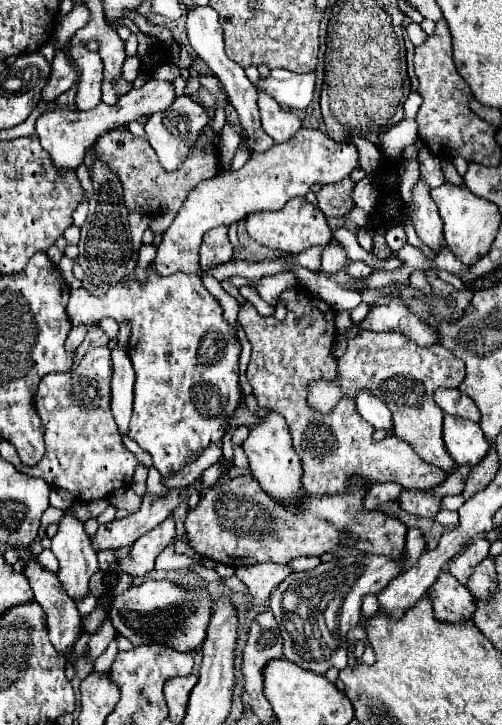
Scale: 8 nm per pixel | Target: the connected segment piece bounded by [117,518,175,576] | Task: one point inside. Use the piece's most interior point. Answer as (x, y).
(140, 560)

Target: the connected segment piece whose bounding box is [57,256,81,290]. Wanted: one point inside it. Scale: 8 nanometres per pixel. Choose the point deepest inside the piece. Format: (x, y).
(65, 266)

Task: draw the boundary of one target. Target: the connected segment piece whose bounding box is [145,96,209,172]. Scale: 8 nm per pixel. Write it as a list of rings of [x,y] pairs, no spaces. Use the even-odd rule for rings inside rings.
[[[179,96],[165,112],[155,112],[149,118],[149,122],[145,126],[147,140],[153,146],[153,150],[157,152],[159,162],[167,172],[177,170],[183,164],[183,158],[187,158],[187,154],[191,152],[191,146],[199,140],[199,132],[203,130],[203,126],[207,122],[209,122],[209,116],[207,116],[205,108],[199,106],[189,96]]]

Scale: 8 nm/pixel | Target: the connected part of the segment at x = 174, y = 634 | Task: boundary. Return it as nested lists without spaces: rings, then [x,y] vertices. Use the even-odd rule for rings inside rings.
[[[147,580],[143,584],[131,584],[123,594],[113,598],[109,620],[113,622],[113,628],[117,630],[117,634],[129,638],[133,644],[159,640],[159,642],[171,644],[173,648],[195,650],[197,646],[201,646],[205,638],[205,626],[207,626],[209,614],[211,614],[211,596],[205,590],[191,590],[171,580]]]

